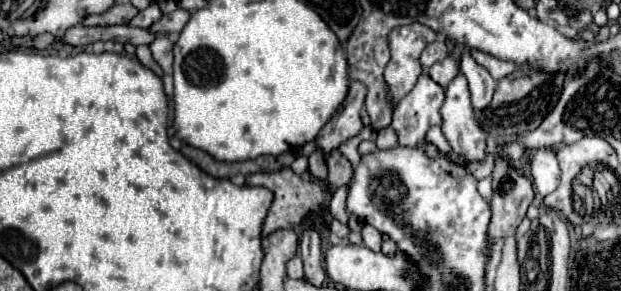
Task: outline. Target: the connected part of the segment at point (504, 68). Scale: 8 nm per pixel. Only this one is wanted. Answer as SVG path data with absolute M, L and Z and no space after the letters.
M471 50L471 56L473 56L473 60L475 60L477 64L481 64L483 68L487 68L489 74L491 74L495 80L505 78L505 76L509 76L511 72L515 72L515 70L519 70L519 68L525 68L525 66L515 64L515 62L509 62L509 60L499 60L499 58L495 58L495 56L487 54L487 52L481 52L481 50Z

